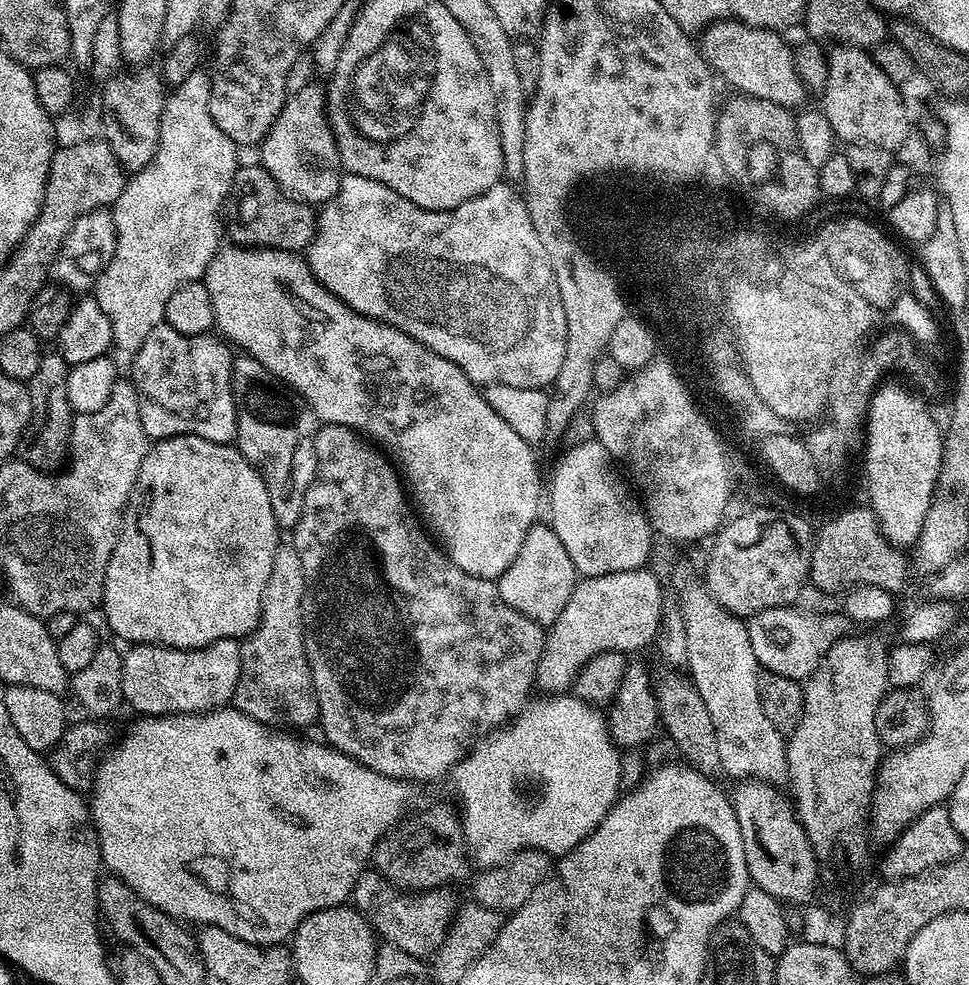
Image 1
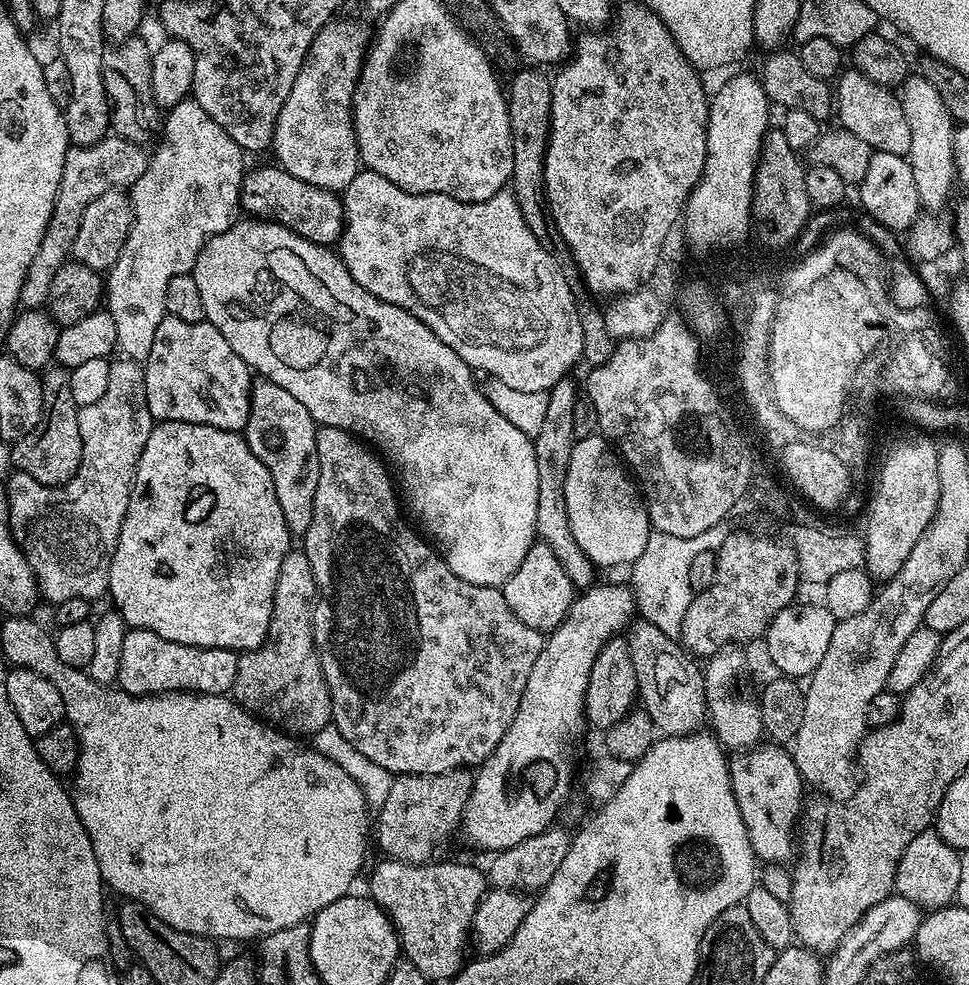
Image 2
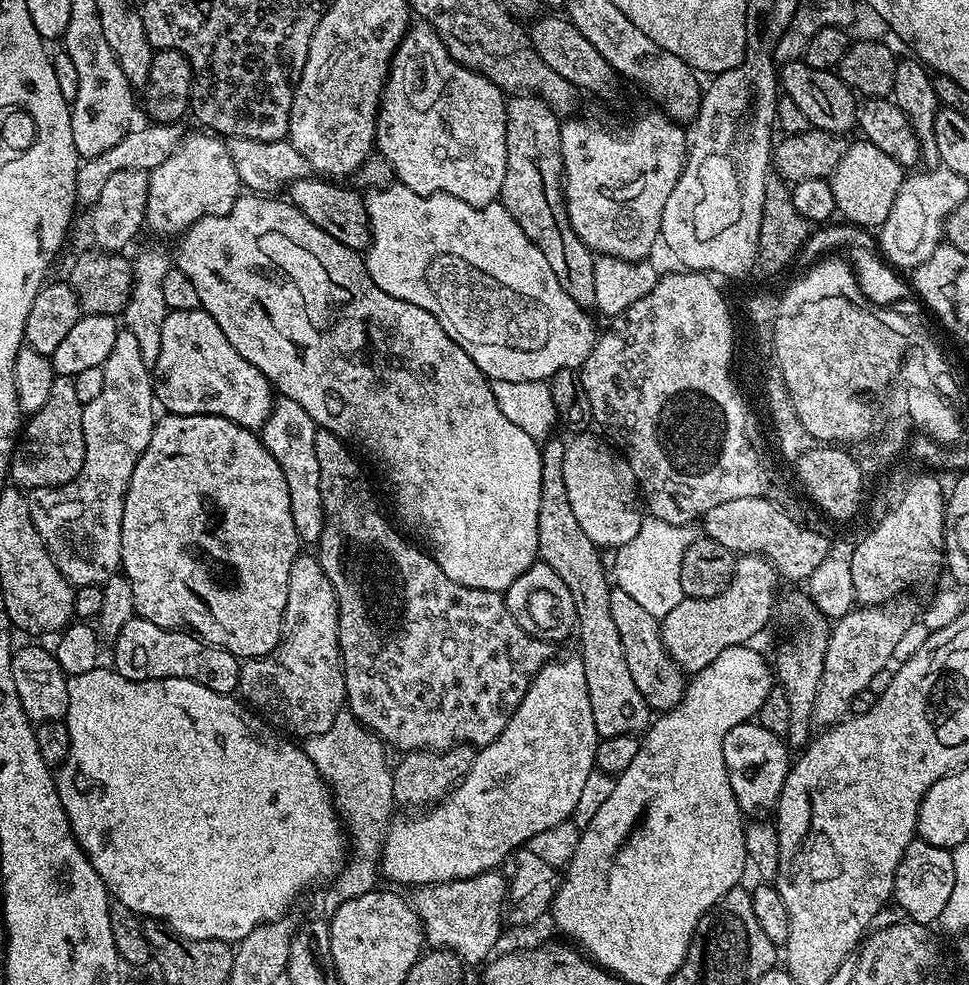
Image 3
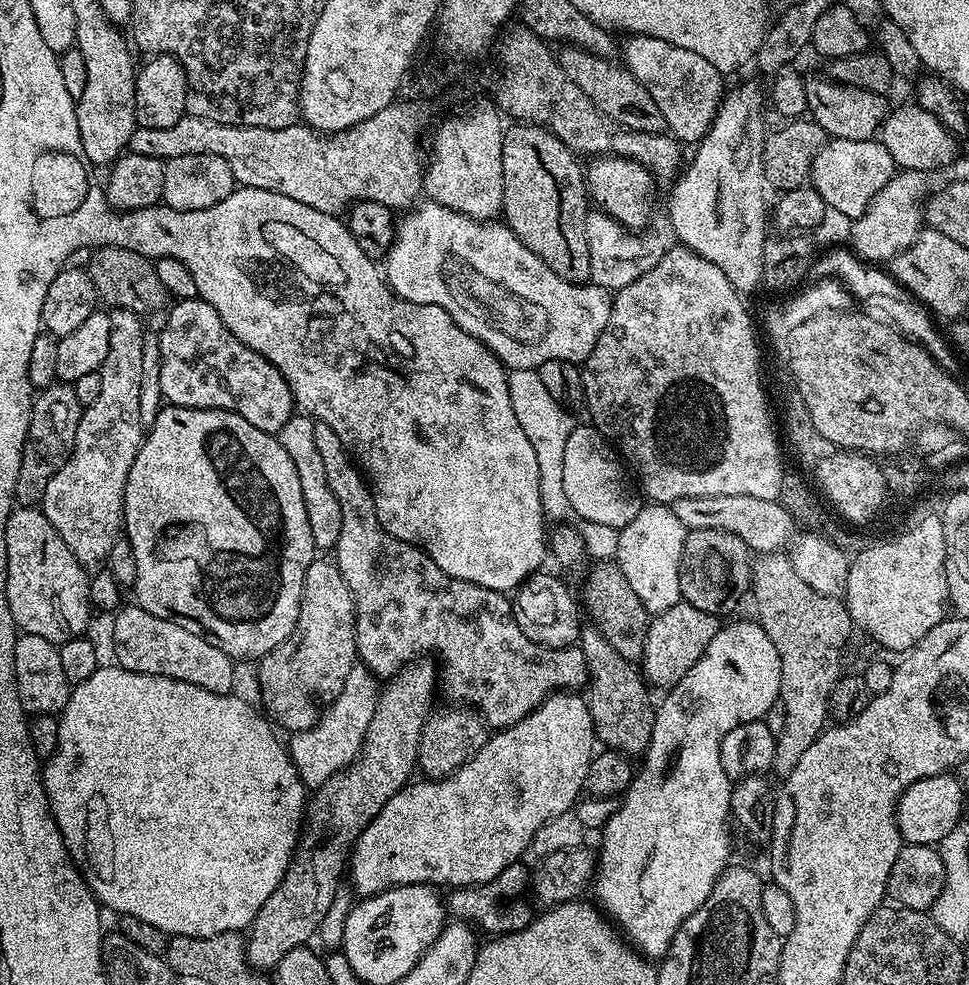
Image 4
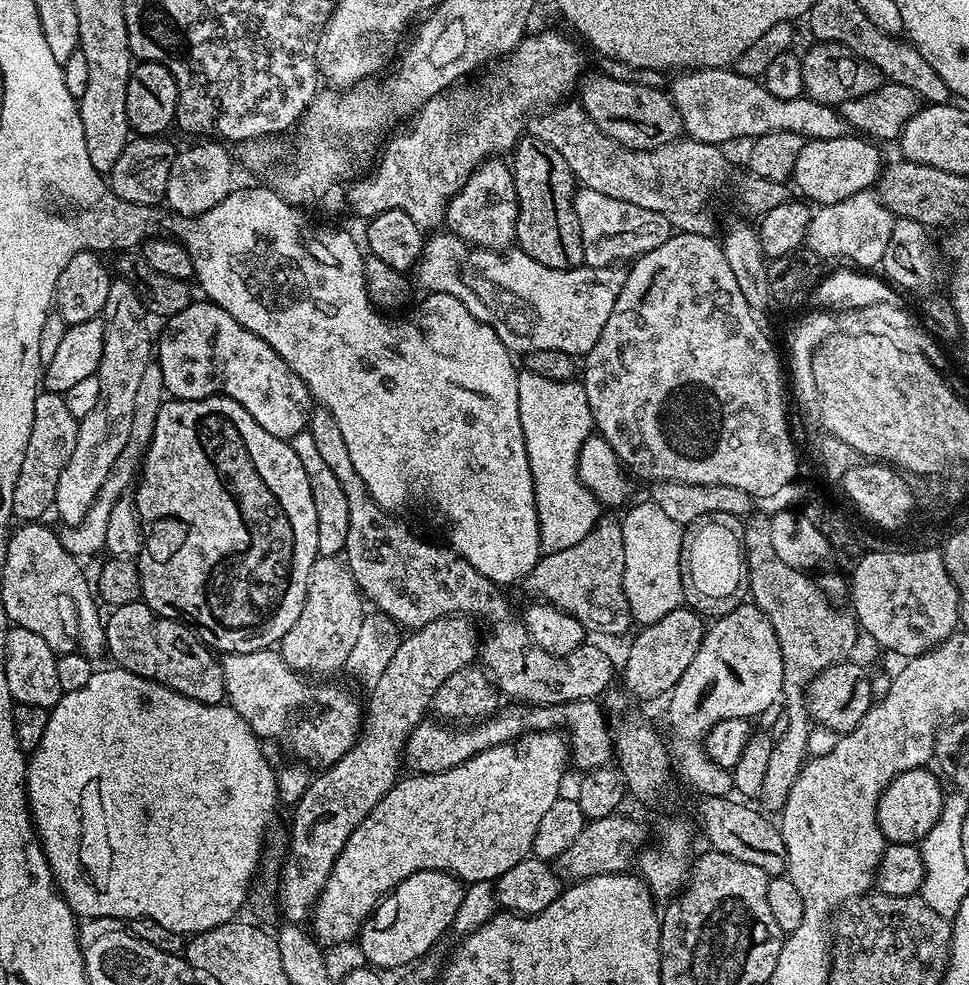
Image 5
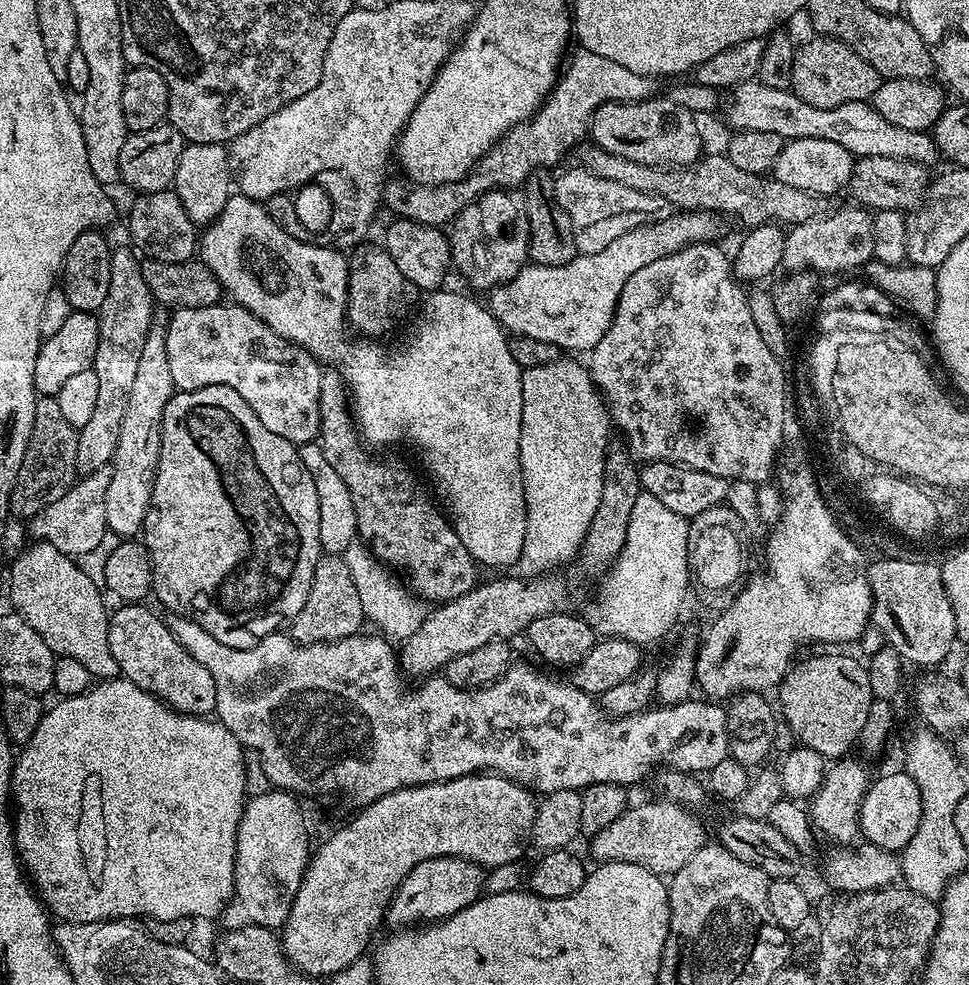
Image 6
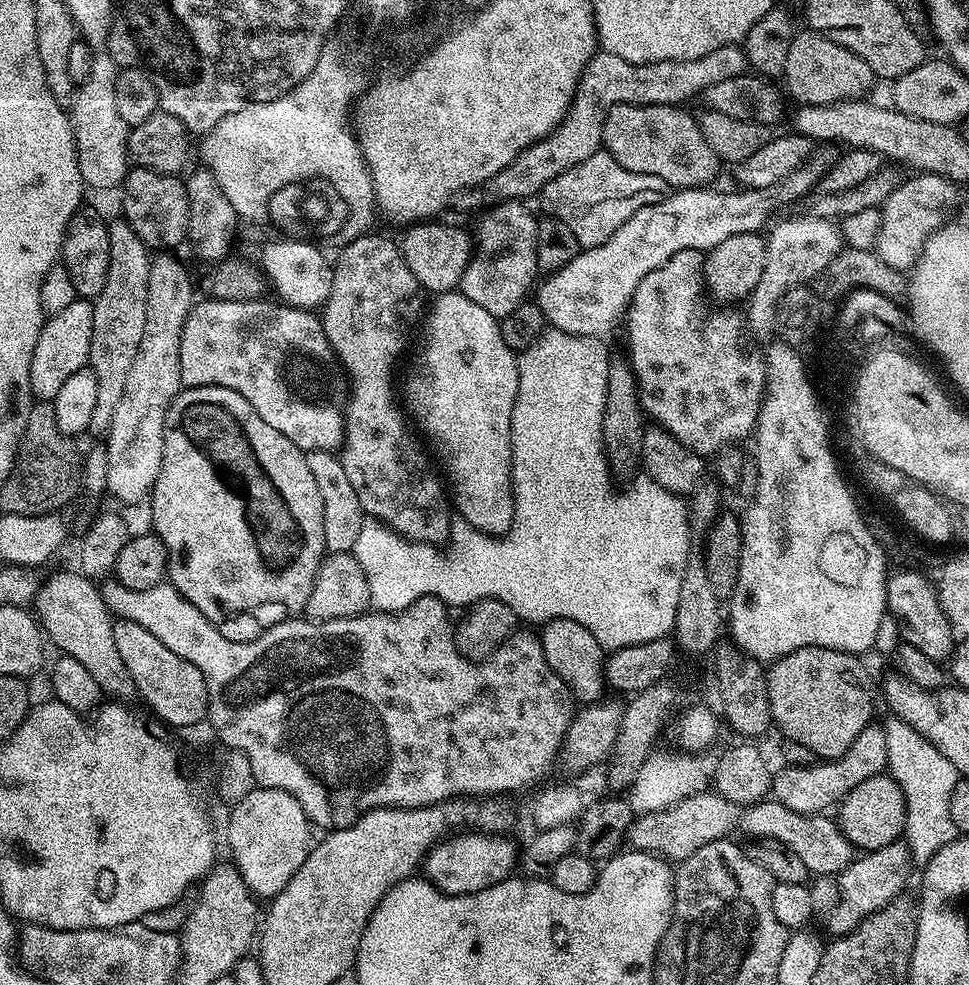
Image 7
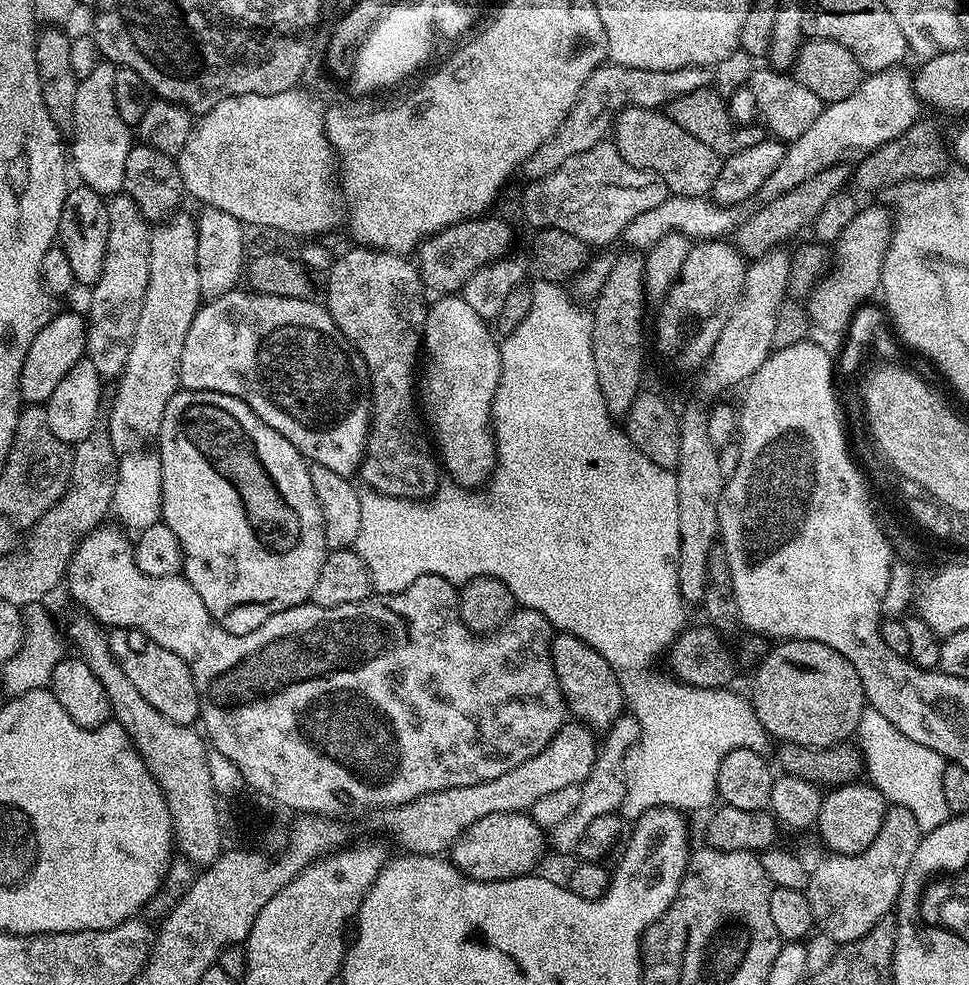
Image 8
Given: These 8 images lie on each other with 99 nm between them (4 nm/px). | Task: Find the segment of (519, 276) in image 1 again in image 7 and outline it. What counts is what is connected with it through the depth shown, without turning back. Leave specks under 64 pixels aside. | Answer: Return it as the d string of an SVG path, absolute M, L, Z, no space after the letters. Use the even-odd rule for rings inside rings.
M816 154L804 167L786 174L786 178L774 186L744 188L740 192L719 192L716 186L673 191L662 202L642 206L642 210L630 214L606 242L581 250L566 266L551 273L545 279L548 281L535 289L534 303L553 328L575 336L607 337L607 332L625 319L628 302L638 282L642 282L650 270L658 270L658 266L674 258L674 254L682 254L682 250L707 254L718 242L734 238L734 234L760 232L763 224L773 219L775 208L804 195L807 197L819 185L825 171L826 163Z

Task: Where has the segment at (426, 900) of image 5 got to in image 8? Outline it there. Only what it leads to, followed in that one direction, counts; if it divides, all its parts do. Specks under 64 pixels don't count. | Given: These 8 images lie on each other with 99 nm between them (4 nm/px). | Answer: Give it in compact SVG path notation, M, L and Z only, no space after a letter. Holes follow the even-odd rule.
M523 812L486 814L486 818L478 818L474 826L452 843L450 859L456 869L471 880L494 882L529 875L535 869L532 867L543 858L544 848L546 852L545 829L538 827L531 815Z

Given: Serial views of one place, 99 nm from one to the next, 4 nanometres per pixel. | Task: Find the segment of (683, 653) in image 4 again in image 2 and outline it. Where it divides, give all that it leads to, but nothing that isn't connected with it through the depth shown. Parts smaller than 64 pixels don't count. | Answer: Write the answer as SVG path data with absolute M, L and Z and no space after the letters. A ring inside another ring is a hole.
M732 530L715 553L714 582L693 595L678 637L681 645L696 658L707 658L726 647L743 645L743 640L759 641L775 615L797 599L796 584L801 583L796 549L772 536Z

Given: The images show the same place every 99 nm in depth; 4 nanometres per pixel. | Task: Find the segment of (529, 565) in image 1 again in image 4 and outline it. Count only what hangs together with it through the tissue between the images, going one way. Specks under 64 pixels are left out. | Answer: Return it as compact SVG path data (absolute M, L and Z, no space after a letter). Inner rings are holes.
M547 570L532 573L511 597L512 616L518 622L522 634L530 638L530 642L538 642L547 648L565 648L576 644L580 639L582 627L582 608L572 597L572 592L556 576Z

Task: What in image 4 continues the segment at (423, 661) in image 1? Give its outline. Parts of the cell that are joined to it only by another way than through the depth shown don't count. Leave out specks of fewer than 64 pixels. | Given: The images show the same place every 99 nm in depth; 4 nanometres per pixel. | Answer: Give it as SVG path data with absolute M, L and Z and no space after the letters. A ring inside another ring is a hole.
M317 422L314 442L326 465L326 482L330 482L330 490L334 490L334 498L338 498L338 507L342 509L342 534L338 534L334 563L340 568L342 578L346 578L354 598L356 654L359 663L373 676L397 676L411 660L431 654L438 661L439 687L452 699L449 701L479 712L492 730L503 730L522 722L522 718L535 712L543 700L555 693L580 690L588 684L588 668L579 646L547 648L530 642L512 616L512 602L505 593L450 578L450 574L442 571L420 548L391 536L378 522L376 509L372 507L372 493L361 469L330 426Z

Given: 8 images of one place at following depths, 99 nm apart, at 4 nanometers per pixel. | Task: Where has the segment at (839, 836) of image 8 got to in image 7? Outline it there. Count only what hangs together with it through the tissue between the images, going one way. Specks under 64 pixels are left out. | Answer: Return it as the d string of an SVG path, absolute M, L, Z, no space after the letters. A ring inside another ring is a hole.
M887 774L867 778L858 786L854 786L838 804L840 813L834 819L839 824L842 834L851 842L853 849L861 853L882 850L882 846L890 846L904 835L906 822L906 802L898 782Z

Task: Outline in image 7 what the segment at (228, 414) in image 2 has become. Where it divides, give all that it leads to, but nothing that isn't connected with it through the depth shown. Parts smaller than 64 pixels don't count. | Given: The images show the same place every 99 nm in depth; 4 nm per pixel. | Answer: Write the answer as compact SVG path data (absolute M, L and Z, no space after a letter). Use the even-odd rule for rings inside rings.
M268 298L251 300L250 302L226 302L225 300L201 299L199 302L193 303L190 314L186 318L186 322L182 326L182 342L180 343L180 383L184 388L201 388L202 386L222 386L226 390L234 390L238 394L242 394L242 398L246 398L246 402L250 402L250 406L254 406L254 410L258 410L258 418L262 418L262 422L266 422L270 426L274 426L274 430L278 430L278 434L286 434L286 438L290 438L290 442L294 442L294 446L298 446L305 454L309 452L336 452L340 445L344 442L344 409L342 407L342 396L336 393L336 368L338 372L338 361L335 352L332 351L330 342L324 333L324 326L321 317L312 310L297 310L288 307L283 302L275 302L271 304Z

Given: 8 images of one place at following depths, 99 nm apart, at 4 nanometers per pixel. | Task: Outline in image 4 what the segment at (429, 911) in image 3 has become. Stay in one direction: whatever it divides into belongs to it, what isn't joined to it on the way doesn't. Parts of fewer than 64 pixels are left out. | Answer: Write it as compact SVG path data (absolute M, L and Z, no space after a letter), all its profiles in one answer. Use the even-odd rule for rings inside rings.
M517 862L506 866L506 870L498 874L498 878L485 884L453 887L449 891L452 893L447 893L446 896L447 911L457 920L471 922L481 933L503 934L522 930L534 919L534 911L532 912L531 906L524 901L524 892L526 896L530 888L530 872L522 865L523 863Z

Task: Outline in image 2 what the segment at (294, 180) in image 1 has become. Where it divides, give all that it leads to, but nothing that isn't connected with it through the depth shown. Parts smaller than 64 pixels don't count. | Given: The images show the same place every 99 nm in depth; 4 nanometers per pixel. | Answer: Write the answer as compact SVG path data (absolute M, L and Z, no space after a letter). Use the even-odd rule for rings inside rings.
M340 19L329 20L314 38L302 70L290 86L290 98L278 114L270 145L276 151L275 163L294 178L337 194L354 182L362 168L352 125L352 95L370 47L370 32Z

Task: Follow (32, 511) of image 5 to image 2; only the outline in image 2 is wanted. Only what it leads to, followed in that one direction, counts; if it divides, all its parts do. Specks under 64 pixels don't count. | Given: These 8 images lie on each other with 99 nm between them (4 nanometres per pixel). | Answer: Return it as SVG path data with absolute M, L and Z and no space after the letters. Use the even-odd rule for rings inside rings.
M52 366L42 376L42 406L44 417L26 434L26 438L15 441L12 448L12 468L18 472L30 474L34 482L42 482L48 488L59 488L60 485L70 482L74 474L80 469L82 462L82 434L78 434L78 409L74 402L74 394L70 394L70 371L67 368Z

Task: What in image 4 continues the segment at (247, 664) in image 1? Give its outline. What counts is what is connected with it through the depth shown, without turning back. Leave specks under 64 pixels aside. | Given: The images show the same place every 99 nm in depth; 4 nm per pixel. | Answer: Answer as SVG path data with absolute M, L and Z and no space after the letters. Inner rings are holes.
M317 558L306 570L306 578L302 582L302 602L294 630L287 640L280 643L274 651L261 656L255 665L256 680L260 683L260 696L264 699L263 711L281 729L288 728L289 733L312 728L323 716L324 709L336 701L338 694L342 694L342 686L346 684L346 674L350 674L357 660L356 607L352 591L346 578L342 578L337 564L331 559Z

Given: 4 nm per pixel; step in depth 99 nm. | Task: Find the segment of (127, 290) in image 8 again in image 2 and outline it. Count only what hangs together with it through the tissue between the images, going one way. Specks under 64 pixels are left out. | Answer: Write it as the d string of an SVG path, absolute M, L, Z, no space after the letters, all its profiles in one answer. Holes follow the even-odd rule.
M127 358L113 359L110 363L110 379L106 385L106 391L102 393L102 398L94 402L94 406L86 406L78 411L78 434L82 434L82 462L80 469L74 474L70 482L60 485L59 488L48 488L42 482L34 482L30 474L25 472L13 471L12 477L6 481L8 490L8 521L12 537L15 538L16 544L24 551L26 562L34 570L36 586L41 597L44 596L49 600L52 606L68 601L70 598L82 598L89 602L95 602L101 595L102 597L108 591L108 579L110 578L110 562L114 558L114 550L118 546L118 534L122 530L122 522L126 518L126 506L130 502L132 493L132 479L136 477L136 467L138 458L142 458L142 446L146 446L146 438L150 438L152 425L154 423L150 410L146 406L146 382L144 381L143 367L137 361Z

